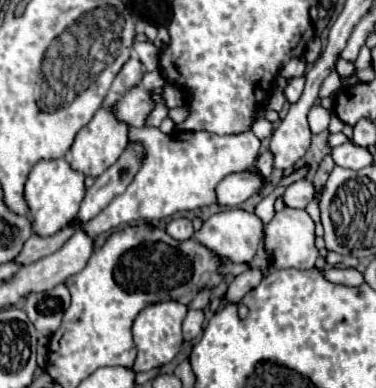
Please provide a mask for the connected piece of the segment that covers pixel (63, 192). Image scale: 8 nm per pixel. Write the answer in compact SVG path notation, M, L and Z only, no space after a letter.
M64 158L38 162L32 168L32 172L26 180L26 186L24 186L24 198L30 208L28 218L32 218L34 234L46 238L46 236L56 234L60 228L64 228L76 216L80 202L84 198L84 192L86 192L84 176L80 172L72 170Z

